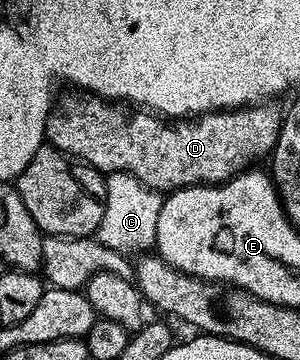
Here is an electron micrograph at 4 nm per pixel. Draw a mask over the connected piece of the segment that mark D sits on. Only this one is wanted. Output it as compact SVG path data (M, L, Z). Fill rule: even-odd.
M103 97L67 99L60 107L58 104L47 118L45 139L56 151L62 151L64 156L71 157L71 154L75 154L76 160L89 164L100 173L124 171L154 191L170 193L180 191L182 187L226 183L242 171L254 168L258 159L266 160L274 152L279 131L283 128L284 112L278 111L275 105L268 101L242 109L208 111L190 121L168 121L146 109L132 110L130 106Z

